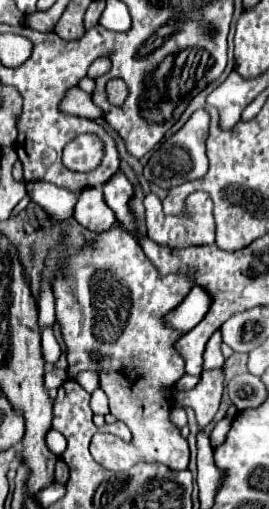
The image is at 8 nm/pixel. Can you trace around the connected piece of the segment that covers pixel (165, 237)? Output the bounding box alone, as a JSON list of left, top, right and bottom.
[143,191,215,249]

